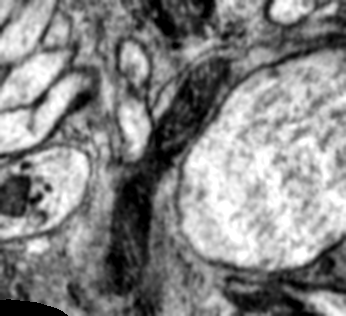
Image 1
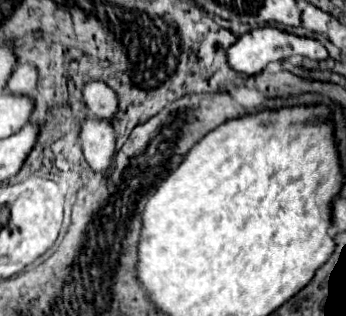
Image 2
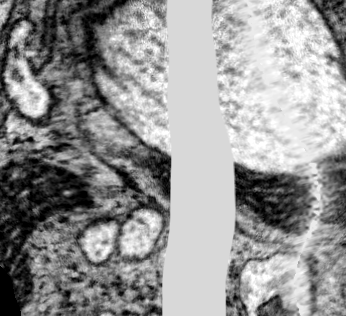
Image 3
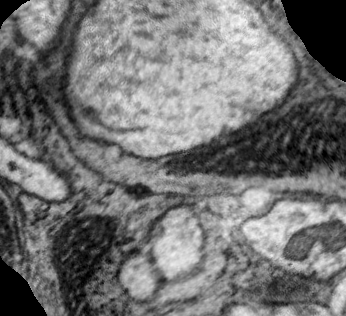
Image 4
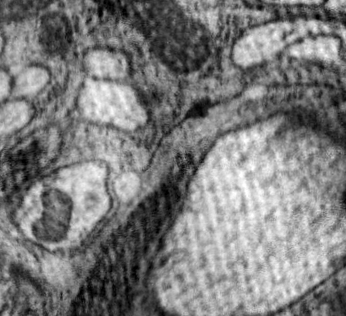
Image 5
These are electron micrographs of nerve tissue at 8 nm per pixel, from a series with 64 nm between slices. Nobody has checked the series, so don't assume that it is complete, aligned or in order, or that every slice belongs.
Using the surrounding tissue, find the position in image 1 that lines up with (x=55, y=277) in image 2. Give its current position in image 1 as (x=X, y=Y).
(x=91, y=236)

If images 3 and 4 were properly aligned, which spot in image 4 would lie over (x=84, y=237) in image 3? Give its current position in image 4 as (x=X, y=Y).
(x=116, y=267)

